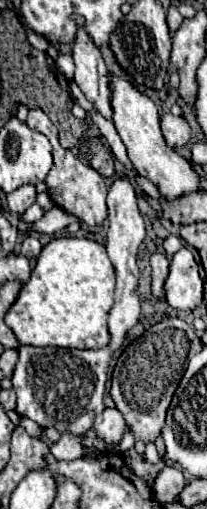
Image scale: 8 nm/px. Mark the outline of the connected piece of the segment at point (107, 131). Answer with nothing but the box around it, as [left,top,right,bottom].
[92,112,135,171]

